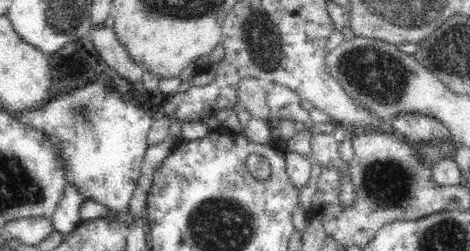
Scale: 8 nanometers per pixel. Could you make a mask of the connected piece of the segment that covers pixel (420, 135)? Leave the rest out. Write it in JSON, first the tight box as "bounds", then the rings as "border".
{"bounds":[388,115,448,143],"border":[[[398,115],[388,121],[397,135],[407,143],[426,142],[426,139],[446,138],[448,128],[434,117],[426,115]]]}

